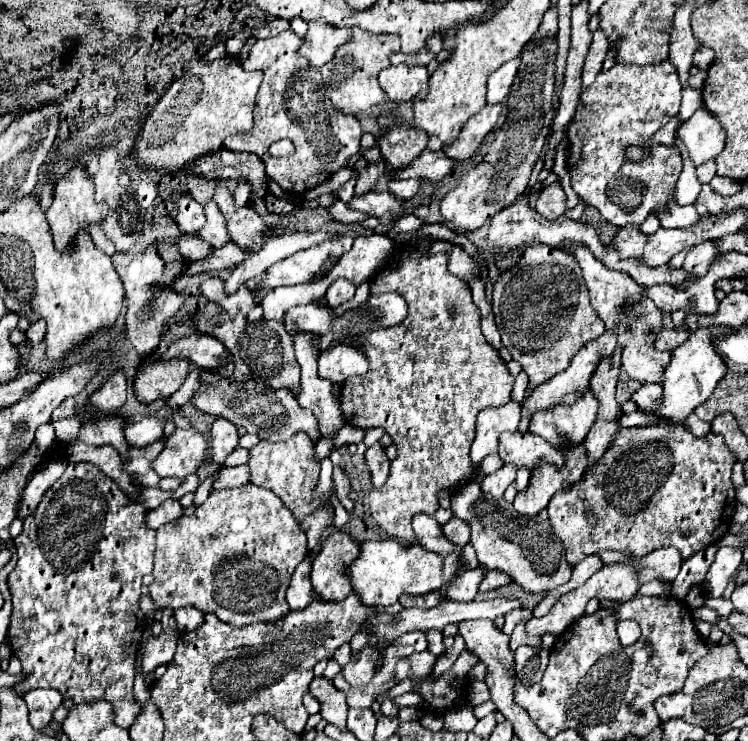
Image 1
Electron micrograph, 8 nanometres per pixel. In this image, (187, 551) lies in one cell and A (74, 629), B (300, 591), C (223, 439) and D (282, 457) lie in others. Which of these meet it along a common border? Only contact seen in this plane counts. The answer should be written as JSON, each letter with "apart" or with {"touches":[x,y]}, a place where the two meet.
{"A":{"touches":[153,552]},"B":{"touches":[288,583]},"C":"apart","D":{"touches":[277,497]}}

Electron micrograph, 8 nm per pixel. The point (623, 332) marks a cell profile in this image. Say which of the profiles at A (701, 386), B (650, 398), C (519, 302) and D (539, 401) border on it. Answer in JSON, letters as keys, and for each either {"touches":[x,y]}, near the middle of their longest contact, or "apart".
{"A":{"touches":[666,368]},"B":{"touches":[652,382]},"C":{"touches":[586,287]},"D":{"touches":[615,333]}}

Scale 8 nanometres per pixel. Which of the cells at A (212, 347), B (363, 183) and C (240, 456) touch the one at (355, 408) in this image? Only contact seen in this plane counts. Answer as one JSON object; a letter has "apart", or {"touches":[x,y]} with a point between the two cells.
{"A":"apart","B":"apart","C":"apart"}

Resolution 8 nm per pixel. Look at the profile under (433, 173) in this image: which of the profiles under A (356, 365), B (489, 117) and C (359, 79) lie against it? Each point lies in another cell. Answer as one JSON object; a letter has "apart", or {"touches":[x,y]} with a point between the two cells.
{"A":"apart","B":{"touches":[449,155]},"C":"apart"}

